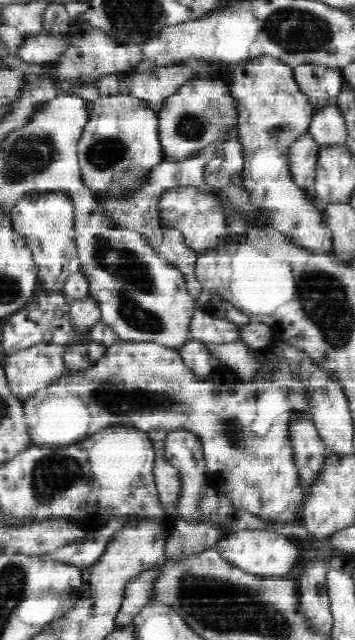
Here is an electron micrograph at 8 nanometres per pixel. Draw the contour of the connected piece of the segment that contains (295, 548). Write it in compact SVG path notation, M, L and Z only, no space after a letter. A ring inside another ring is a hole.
M272 529L269 530L239 530L229 532L216 545L217 551L231 565L235 565L257 576L281 577L295 575L300 544Z

